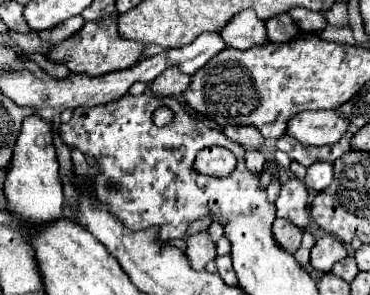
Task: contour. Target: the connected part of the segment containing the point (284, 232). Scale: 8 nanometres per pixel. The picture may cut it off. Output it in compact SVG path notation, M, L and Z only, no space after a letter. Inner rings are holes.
M281 219L273 221L273 237L275 237L275 243L283 251L295 253L301 245L301 235L303 235L303 231L295 229L289 221L281 221Z

